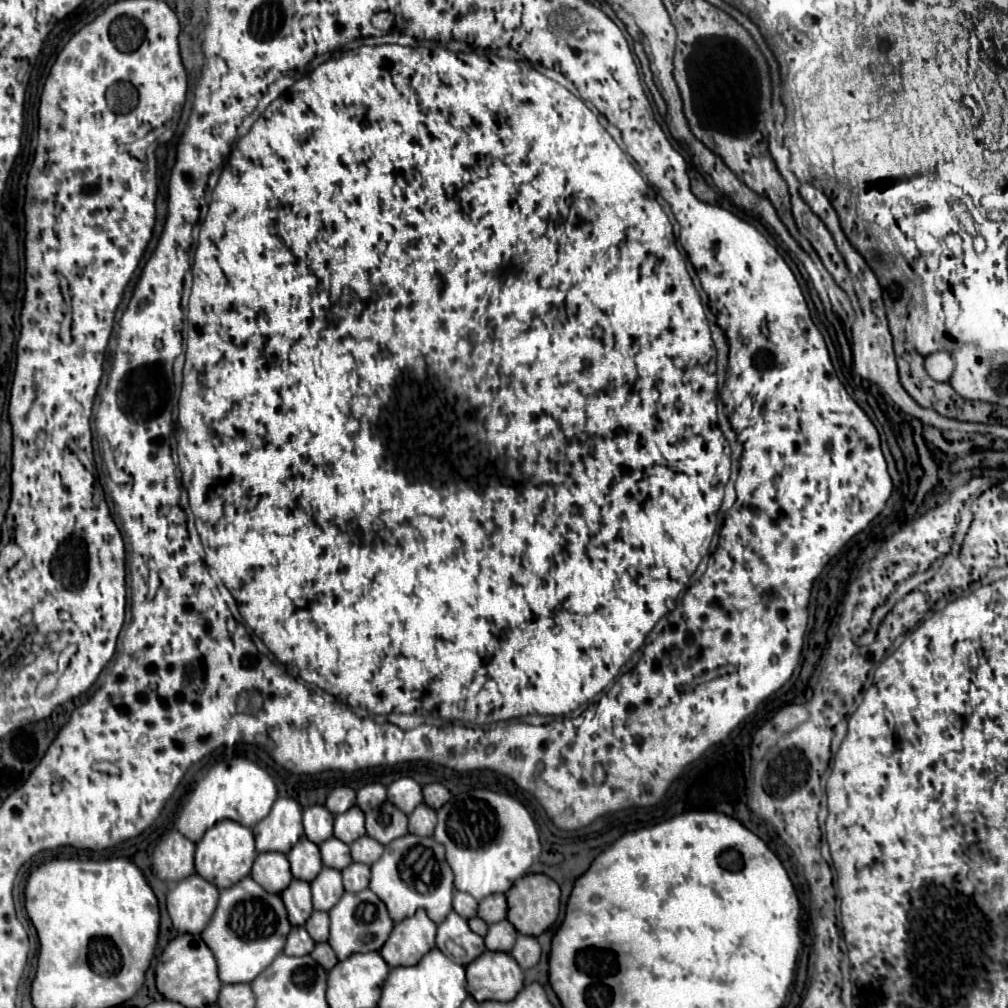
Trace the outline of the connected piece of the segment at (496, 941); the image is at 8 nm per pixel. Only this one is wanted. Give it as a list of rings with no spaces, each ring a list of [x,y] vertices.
[[[502,920],[502,922],[496,922],[488,928],[488,934],[486,934],[484,942],[486,942],[488,950],[510,952],[514,942],[516,942],[516,936],[518,936],[516,928],[508,920]]]

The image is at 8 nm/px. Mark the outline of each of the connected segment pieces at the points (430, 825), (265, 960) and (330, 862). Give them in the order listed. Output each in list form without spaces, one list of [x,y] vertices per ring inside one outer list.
[[[420,804],[410,816],[410,834],[416,836],[432,836],[436,828],[436,812],[424,804]]]
[[[250,876],[228,890],[220,890],[220,900],[212,922],[202,932],[206,946],[218,962],[218,976],[224,984],[252,982],[284,950],[290,922],[278,894],[268,894]]]
[[[328,838],[326,842],[322,842],[320,854],[323,865],[334,868],[334,870],[344,870],[344,866],[348,866],[352,862],[348,844],[340,842],[338,838]]]

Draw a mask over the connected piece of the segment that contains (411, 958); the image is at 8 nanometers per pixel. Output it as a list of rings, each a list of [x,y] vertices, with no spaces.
[[[424,910],[398,922],[382,946],[380,954],[388,966],[414,966],[420,958],[434,948],[436,924],[428,918]]]

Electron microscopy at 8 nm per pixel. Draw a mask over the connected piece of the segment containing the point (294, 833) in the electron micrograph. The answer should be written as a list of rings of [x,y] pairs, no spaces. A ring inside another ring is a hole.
[[[278,798],[274,802],[270,814],[252,828],[252,834],[256,838],[256,852],[282,852],[282,854],[288,854],[288,850],[304,834],[300,804],[294,798]]]

